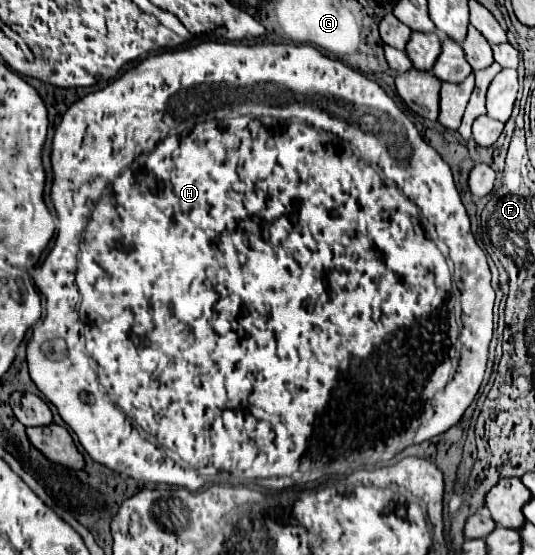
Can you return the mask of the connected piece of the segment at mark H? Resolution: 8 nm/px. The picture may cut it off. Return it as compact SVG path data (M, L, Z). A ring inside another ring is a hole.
M205 41L201 45L195 45L189 49L166 50L161 55L151 55L151 57L143 59L137 67L133 67L125 75L121 75L117 81L109 83L105 89L89 93L87 97L75 101L67 109L67 113L63 115L63 119L55 131L55 137L53 137L51 165L53 165L51 199L53 199L53 205L57 211L59 229L57 229L53 249L49 251L47 259L35 273L35 285L45 295L45 301L47 301L47 305L45 305L47 315L41 321L41 325L35 327L33 337L27 345L28 371L33 383L39 387L39 391L57 407L63 421L73 429L73 433L77 435L83 449L97 463L109 467L111 471L125 473L127 477L133 477L143 483L153 483L153 485L159 485L159 483L181 485L181 487L187 487L189 491L197 491L205 483L225 483L225 481L235 483L237 479L260 479L259 487L278 491L301 482L305 484L308 481L318 480L324 475L345 473L349 467L361 469L361 467L387 463L391 457L401 453L405 447L409 447L413 443L427 441L435 435L441 435L449 427L453 427L461 419L465 409L471 405L471 401L475 399L479 385L483 381L483 373L485 373L485 365L487 365L487 349L489 349L489 341L493 335L495 293L491 287L491 271L487 265L487 257L471 233L469 215L467 215L467 211L461 203L461 197L457 193L457 187L453 183L451 169L441 159L441 155L427 141L423 141L417 127L405 117L405 113L395 105L395 101L375 81L367 79L365 75L361 75L359 71L351 69L349 65L345 65L341 61L327 57L317 47L311 47L309 44L261 43L245 45L239 42ZM449 271L455 271L453 273L455 285L461 293L461 315L459 315L461 325L457 323L457 297L453 297L453 291L451 291L453 285L451 285ZM457 337L459 337L461 349L459 349L459 359L455 365ZM59 339L65 343L63 357L49 357L43 351L43 345L49 341L59 341Z

